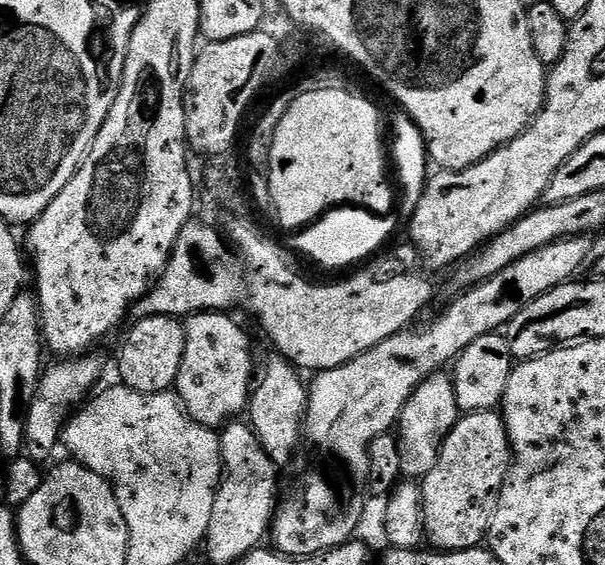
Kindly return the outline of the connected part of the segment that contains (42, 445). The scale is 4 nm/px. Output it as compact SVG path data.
M86 352L80 356L69 356L57 360L54 366L44 367L36 398L30 403L28 414L25 415L23 450L31 461L45 464L52 456L53 449L62 441L67 419L90 397L89 389L101 378L101 362L95 355Z

